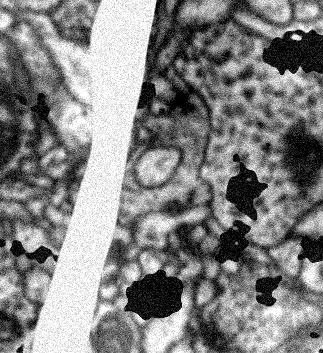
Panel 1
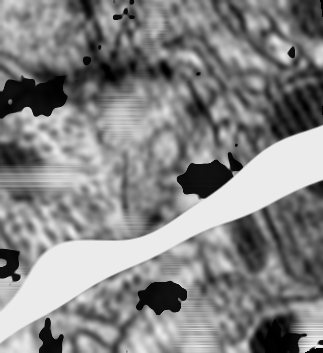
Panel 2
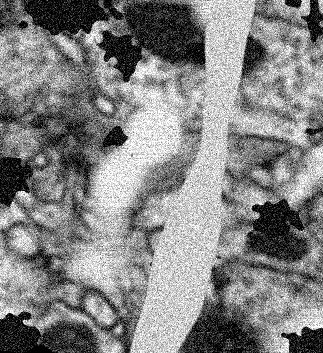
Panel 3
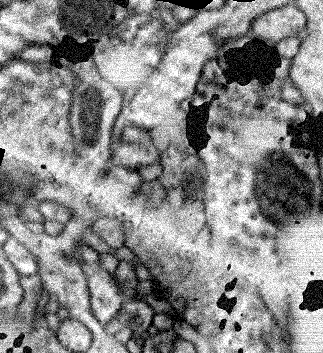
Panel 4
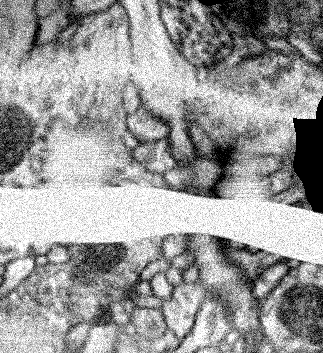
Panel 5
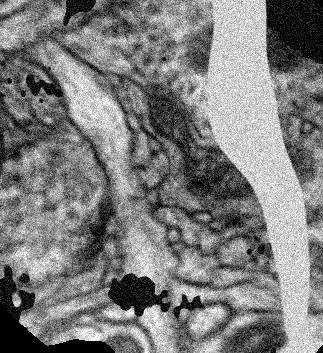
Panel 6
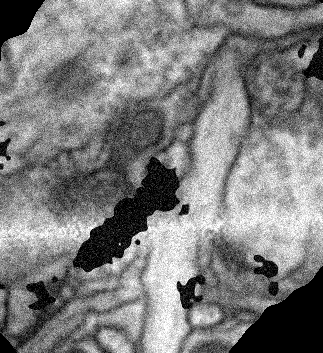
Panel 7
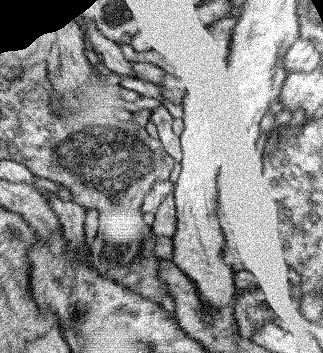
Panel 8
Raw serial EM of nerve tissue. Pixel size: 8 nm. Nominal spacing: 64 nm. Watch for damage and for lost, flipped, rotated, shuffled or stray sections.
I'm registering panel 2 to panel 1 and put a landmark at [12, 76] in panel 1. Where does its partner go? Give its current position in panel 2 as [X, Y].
[292, 239]

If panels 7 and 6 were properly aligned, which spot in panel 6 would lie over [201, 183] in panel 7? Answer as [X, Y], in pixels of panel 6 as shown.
[128, 175]

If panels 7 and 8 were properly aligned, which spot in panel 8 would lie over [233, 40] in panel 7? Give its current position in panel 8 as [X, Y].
[207, 344]

